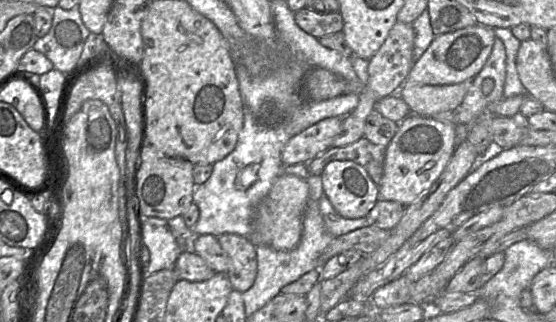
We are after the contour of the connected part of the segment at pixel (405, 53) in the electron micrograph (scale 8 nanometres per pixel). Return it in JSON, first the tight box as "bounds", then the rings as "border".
{"bounds":[332,22,415,147],"border":[[[396,22],[389,31],[387,38],[380,49],[368,60],[368,80],[364,90],[359,94],[359,103],[356,108],[342,118],[342,127],[333,141],[332,147],[350,145],[364,137],[365,120],[375,108],[378,100],[396,94],[405,83],[415,61],[414,29],[412,23]]]}

